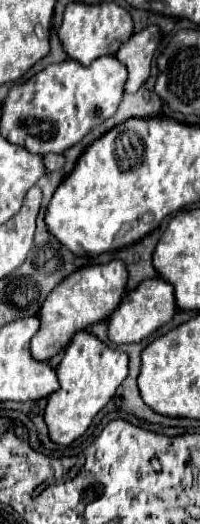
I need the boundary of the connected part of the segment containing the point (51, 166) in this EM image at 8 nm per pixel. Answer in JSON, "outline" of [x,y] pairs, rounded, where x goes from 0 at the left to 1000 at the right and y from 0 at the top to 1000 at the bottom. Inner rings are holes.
{"outline":[[[225,294],[225,302],[215,302],[215,317],[225,317],[235,332],[305,324],[305,321],[315,321],[315,313],[325,313],[315,294]]]}

